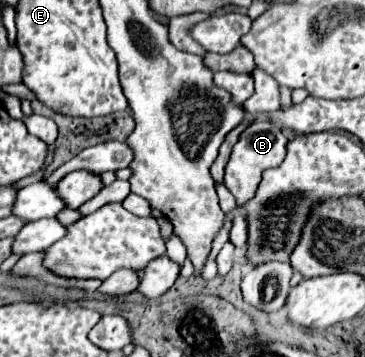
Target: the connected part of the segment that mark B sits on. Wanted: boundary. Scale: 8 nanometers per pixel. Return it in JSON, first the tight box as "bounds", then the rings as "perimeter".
{"bounds":[224,120,288,206],"perimeter":[[[256,120],[244,130],[244,134],[240,134],[240,140],[232,148],[232,156],[226,166],[226,176],[224,176],[224,184],[236,196],[238,206],[242,206],[246,200],[254,196],[260,184],[260,176],[266,168],[282,164],[286,156],[286,142],[288,138],[282,134],[282,128],[268,120]]]}

